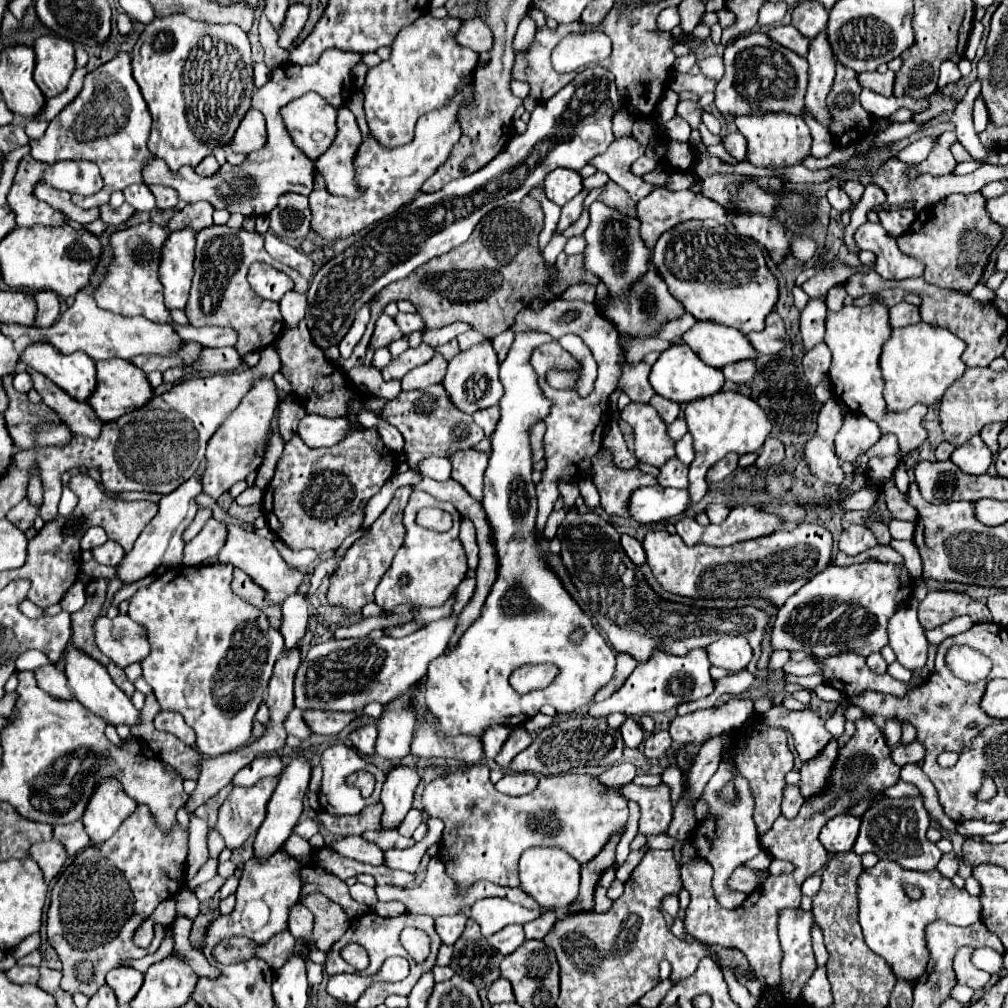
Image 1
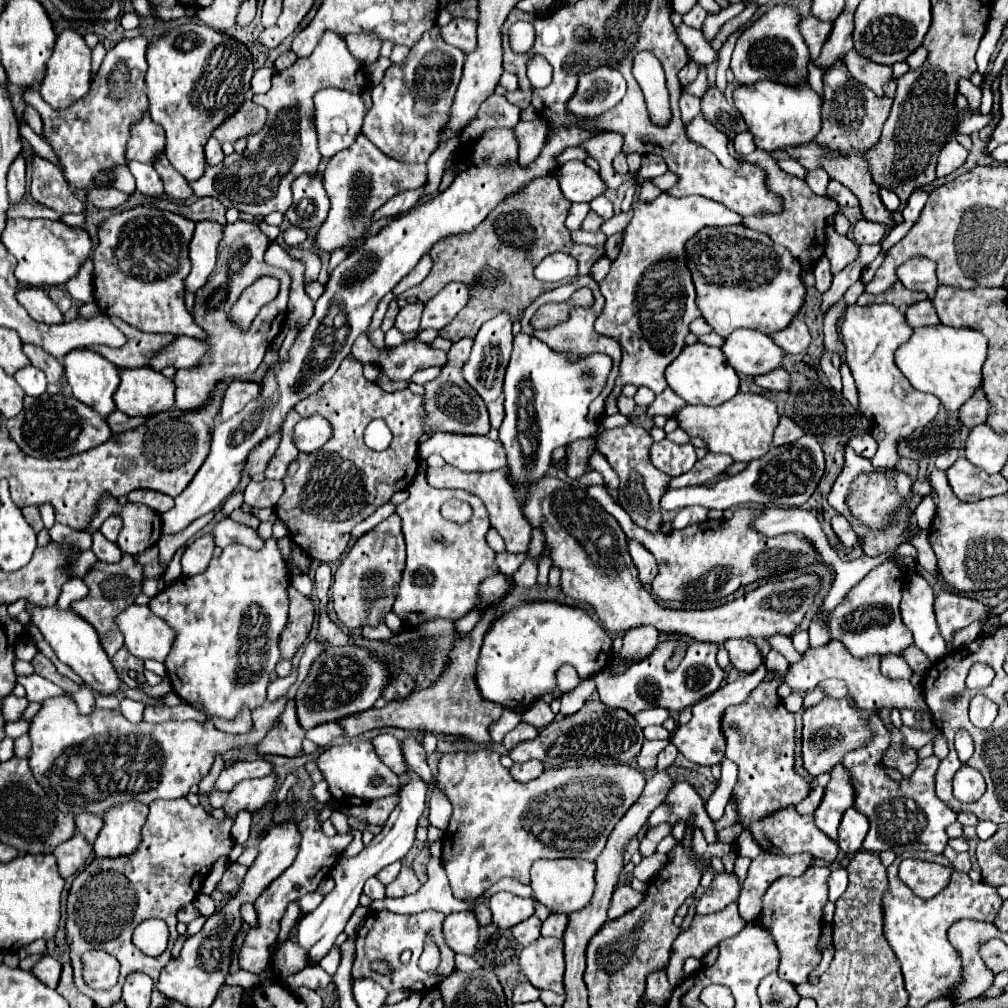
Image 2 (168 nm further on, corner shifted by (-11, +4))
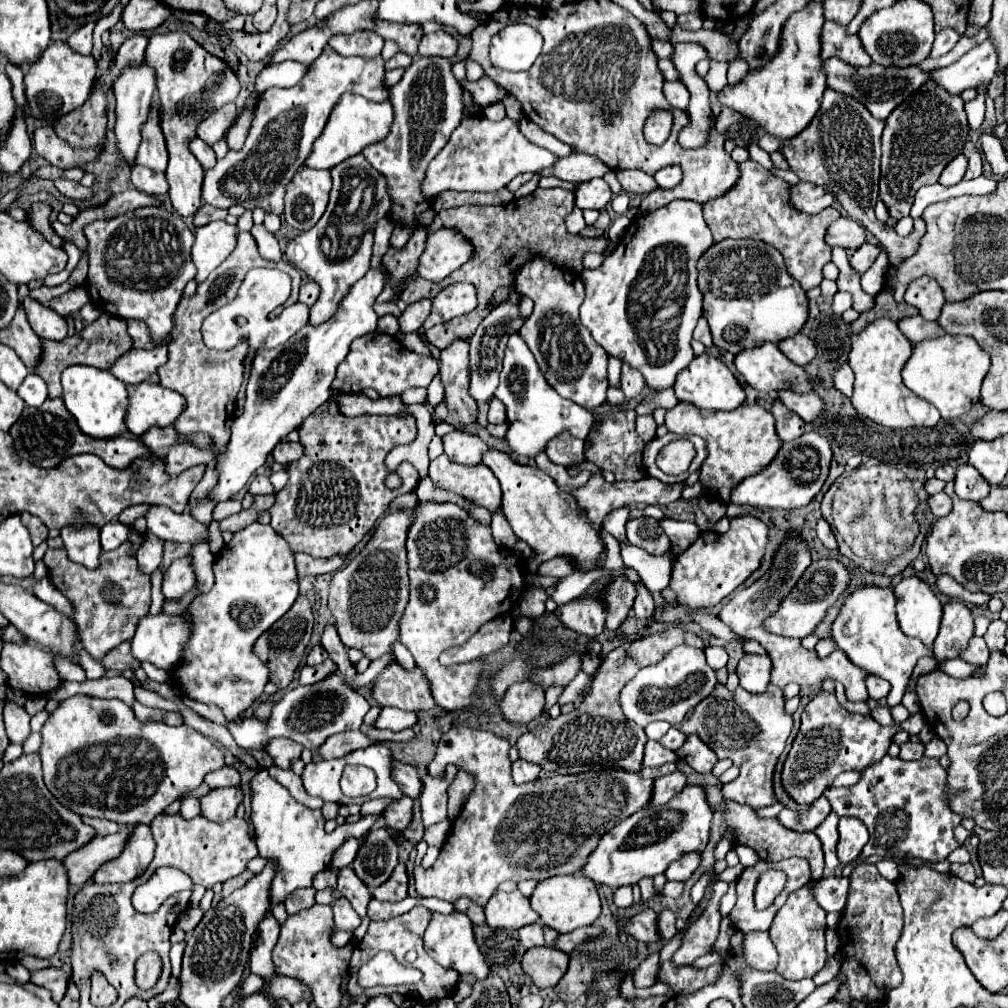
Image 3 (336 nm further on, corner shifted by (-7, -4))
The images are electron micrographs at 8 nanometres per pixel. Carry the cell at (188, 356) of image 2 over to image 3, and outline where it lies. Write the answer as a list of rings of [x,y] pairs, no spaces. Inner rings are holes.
[[[164,345],[150,349],[150,351],[142,351],[142,349],[130,349],[126,351],[122,357],[118,357],[114,361],[114,365],[108,369],[116,379],[120,379],[126,385],[134,385],[134,383],[142,383],[148,381],[150,375],[164,365],[164,361],[168,359],[168,349]]]

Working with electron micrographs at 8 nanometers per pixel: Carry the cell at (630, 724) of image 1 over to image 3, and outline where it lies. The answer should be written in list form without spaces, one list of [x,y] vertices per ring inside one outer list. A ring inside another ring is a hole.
[[[672,727],[672,729],[670,729],[670,731],[660,739],[660,743],[662,743],[664,747],[676,751],[676,749],[680,749],[680,747],[686,743],[686,735],[684,735],[680,729]]]

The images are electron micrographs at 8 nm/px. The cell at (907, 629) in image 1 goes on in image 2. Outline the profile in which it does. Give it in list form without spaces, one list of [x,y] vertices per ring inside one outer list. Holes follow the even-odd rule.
[[[910,573],[904,585],[900,603],[902,623],[914,637],[914,645],[932,661],[940,661],[946,651],[946,641],[942,639],[936,617],[934,617],[934,591],[924,577]]]

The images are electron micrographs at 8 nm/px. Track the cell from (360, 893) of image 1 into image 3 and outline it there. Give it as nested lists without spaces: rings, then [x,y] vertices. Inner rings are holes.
[[[352,867],[338,869],[338,893],[344,895],[352,903],[354,911],[362,919],[362,924],[354,931],[354,938],[359,943],[365,936],[371,922],[368,919],[368,915],[366,915],[366,905],[368,905],[372,893],[366,889],[366,885],[362,885],[362,881],[356,877],[356,873],[352,871]]]

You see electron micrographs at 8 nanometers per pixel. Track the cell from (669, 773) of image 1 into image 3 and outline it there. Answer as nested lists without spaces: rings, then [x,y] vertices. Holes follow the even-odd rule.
[[[688,853],[684,855],[680,861],[674,861],[668,869],[666,869],[666,877],[668,881],[688,881],[692,877],[692,873],[696,871],[700,863],[700,855],[698,853]]]

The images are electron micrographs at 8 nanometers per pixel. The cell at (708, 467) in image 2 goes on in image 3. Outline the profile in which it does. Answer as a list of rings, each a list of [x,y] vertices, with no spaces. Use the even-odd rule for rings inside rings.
[[[600,471],[592,473],[592,477],[588,479],[588,483],[584,487],[578,487],[578,489],[572,489],[570,493],[574,495],[578,507],[586,513],[588,521],[592,527],[600,527],[602,519],[618,509],[618,507],[624,507],[624,505],[630,505],[630,503],[638,503],[638,505],[666,505],[666,503],[672,503],[672,501],[678,501],[680,499],[680,491],[682,491],[684,483],[682,485],[664,485],[662,481],[656,481],[656,479],[640,479],[640,481],[614,481],[614,483],[606,483],[604,477],[600,475]]]

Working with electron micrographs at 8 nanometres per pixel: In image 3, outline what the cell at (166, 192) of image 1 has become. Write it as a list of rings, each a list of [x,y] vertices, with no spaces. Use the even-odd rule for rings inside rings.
[[[152,105],[146,123],[142,125],[142,143],[138,147],[136,163],[156,169],[156,171],[166,171],[168,163],[168,149],[166,149],[166,139],[160,129],[160,107]]]

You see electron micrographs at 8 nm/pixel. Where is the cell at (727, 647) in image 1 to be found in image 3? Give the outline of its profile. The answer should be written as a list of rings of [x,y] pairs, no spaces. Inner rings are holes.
[[[744,655],[738,663],[738,677],[740,687],[744,687],[750,693],[764,693],[770,683],[770,671],[772,661],[768,655]]]

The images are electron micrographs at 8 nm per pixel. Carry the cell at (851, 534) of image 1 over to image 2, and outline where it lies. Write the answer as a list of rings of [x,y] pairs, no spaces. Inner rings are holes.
[[[836,515],[836,517],[832,519],[832,529],[834,529],[834,533],[838,535],[838,539],[840,539],[846,547],[858,545],[858,535],[856,535],[856,531],[852,529],[852,525],[850,525],[850,521],[848,521],[846,517]]]

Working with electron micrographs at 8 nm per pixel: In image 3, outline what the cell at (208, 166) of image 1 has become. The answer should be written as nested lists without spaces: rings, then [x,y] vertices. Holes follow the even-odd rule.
[[[194,137],[190,141],[190,151],[196,155],[196,159],[200,161],[200,165],[204,169],[212,169],[212,165],[216,165],[216,157],[214,157],[214,151],[210,145],[206,145],[202,139]]]

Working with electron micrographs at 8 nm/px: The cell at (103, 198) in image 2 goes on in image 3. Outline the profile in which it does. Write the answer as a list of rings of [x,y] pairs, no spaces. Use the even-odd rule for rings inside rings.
[[[60,177],[60,179],[54,181],[54,185],[56,185],[56,189],[58,189],[62,195],[66,195],[66,197],[70,197],[70,199],[90,199],[90,197],[92,197],[92,189],[80,185],[78,181],[70,181],[70,179]]]

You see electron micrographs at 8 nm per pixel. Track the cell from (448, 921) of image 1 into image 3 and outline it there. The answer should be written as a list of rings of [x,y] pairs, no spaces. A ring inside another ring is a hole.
[[[452,911],[450,915],[442,915],[442,913],[432,913],[432,919],[424,931],[424,949],[428,951],[428,955],[440,963],[446,969],[454,969],[460,975],[472,975],[476,977],[476,981],[482,981],[490,975],[490,969],[474,941],[474,933],[472,933],[472,921],[468,919],[466,913],[462,911]]]

